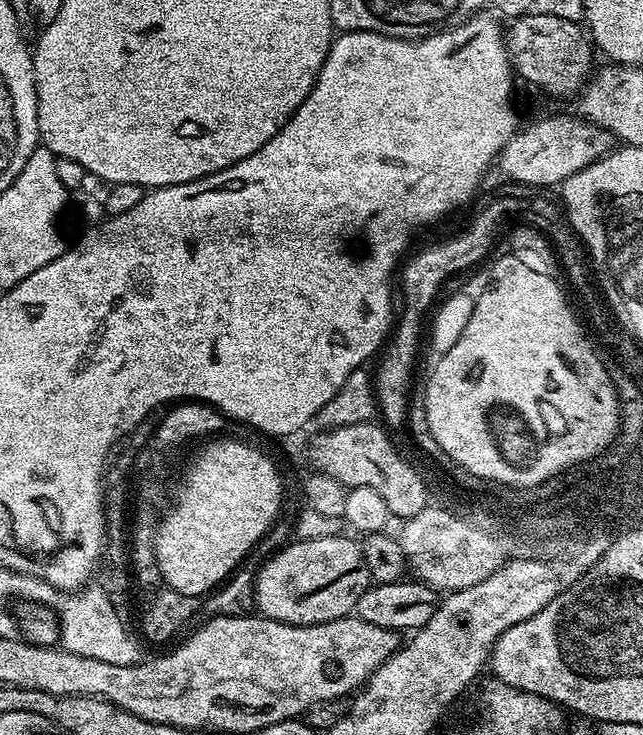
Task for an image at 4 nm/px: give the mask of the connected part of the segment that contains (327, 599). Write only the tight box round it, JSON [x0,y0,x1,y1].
[254,534,372,626]

